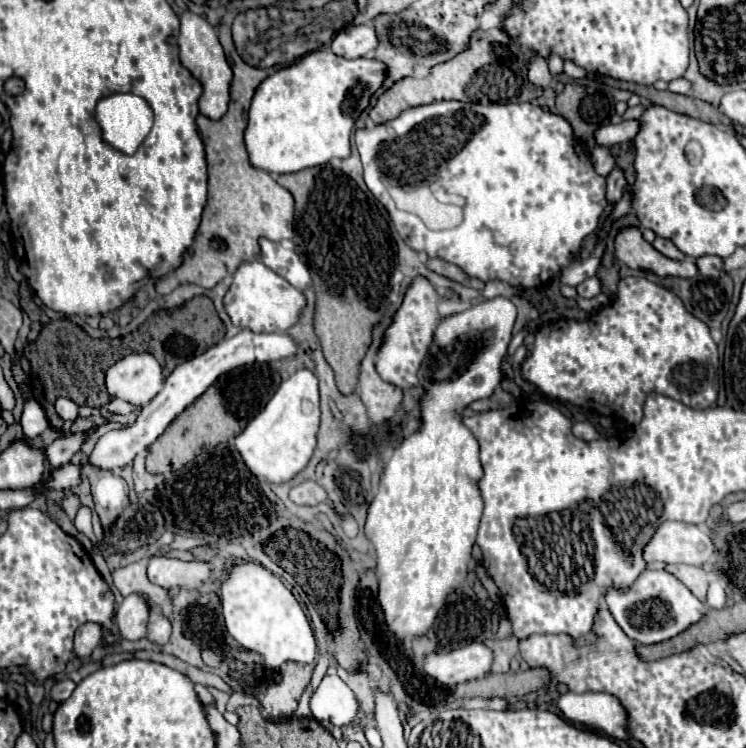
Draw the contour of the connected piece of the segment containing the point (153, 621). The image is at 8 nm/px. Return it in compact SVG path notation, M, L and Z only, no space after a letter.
M153 608L149 612L151 612L151 616L149 616L149 624L147 624L147 640L153 644L167 644L171 638L169 620Z

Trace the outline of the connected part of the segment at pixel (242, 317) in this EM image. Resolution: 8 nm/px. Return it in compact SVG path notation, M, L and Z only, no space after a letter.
M261 260L245 262L237 268L233 276L233 284L225 294L225 310L231 322L239 328L247 328L253 332L285 332L301 318L305 310L305 296L301 290L289 286L289 282L277 276L271 268L267 268Z

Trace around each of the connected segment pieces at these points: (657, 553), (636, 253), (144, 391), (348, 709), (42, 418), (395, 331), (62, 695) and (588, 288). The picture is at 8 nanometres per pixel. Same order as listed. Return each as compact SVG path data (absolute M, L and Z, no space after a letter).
M665 522L645 546L643 556L649 564L681 562L703 566L713 552L715 544L705 528L685 522Z
M639 228L621 230L615 238L615 256L629 268L639 268L653 272L657 276L675 276L675 278L693 278L697 276L695 260L671 260L657 252L649 242L643 240Z
M131 354L113 364L107 374L105 374L105 386L111 398L121 398L133 406L143 408L149 404L153 396L157 396L163 388L163 376L161 376L161 366L151 354Z
M325 676L311 696L311 712L317 720L327 720L333 726L347 726L361 710L355 692L337 676Z
M23 414L21 426L23 426L23 432L27 438L35 438L49 426L49 422L47 422L45 414Z
M423 276L415 278L413 284L409 286L405 300L401 304L401 308L397 310L393 324L387 328L385 332L385 342L377 354L377 372L385 382L391 382L399 388L409 388L409 386L417 386L417 368L421 366L421 360L425 358L431 340L433 340L433 330L439 322L439 312L437 312L437 302L441 300L441 296L437 296L435 288L431 286L431 282Z
M65 678L65 680L61 680L61 682L57 682L57 684L53 686L53 690L51 690L51 698L53 698L55 702L65 702L65 700L73 694L75 686L77 686L77 684L75 684L73 680Z
M597 276L587 278L583 284L577 286L577 292L581 298L593 298L593 296L601 294L601 280Z

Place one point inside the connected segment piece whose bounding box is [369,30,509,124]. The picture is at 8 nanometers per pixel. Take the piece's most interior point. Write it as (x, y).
(449, 81)

